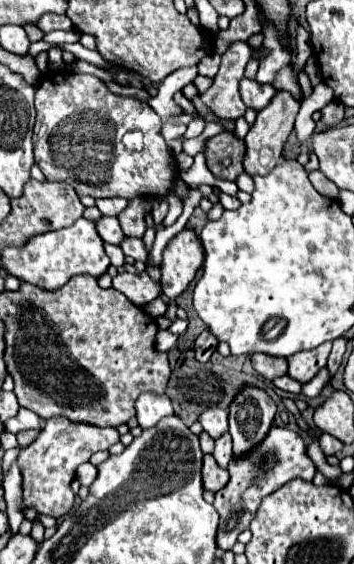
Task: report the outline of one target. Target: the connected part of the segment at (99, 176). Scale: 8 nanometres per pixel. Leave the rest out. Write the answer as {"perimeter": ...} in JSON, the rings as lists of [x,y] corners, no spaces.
{"perimeter":[[[57,70],[41,78],[39,90],[35,94],[35,108],[35,164],[41,168],[47,180],[67,182],[79,196],[87,194],[93,198],[161,198],[171,192],[173,180],[177,176],[175,158],[169,154],[161,136],[161,118],[145,102],[109,92],[105,84],[91,74]]]}

